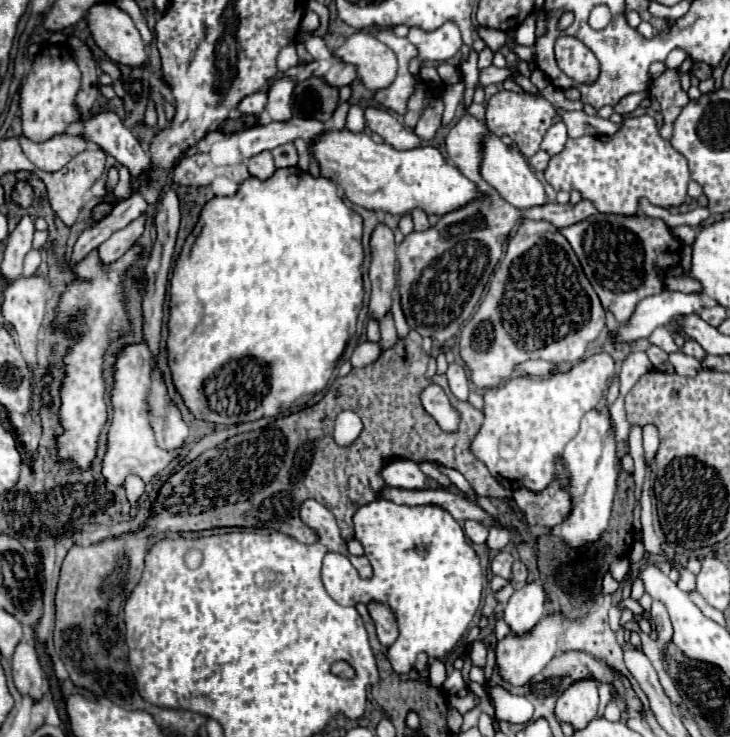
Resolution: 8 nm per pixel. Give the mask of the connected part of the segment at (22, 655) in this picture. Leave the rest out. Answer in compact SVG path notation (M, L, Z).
M20 642L12 656L14 684L22 694L30 694L34 700L42 698L42 668L34 650L34 644Z

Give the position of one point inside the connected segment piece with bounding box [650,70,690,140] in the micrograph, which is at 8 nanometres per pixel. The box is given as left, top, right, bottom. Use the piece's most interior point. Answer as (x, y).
(666, 89)

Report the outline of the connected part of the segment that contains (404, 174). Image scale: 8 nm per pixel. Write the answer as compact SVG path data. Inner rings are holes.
M328 128L324 136L312 138L308 152L318 162L320 174L342 186L346 198L352 204L374 212L380 210L402 216L414 208L420 208L426 214L442 216L478 196L476 184L460 174L454 166L450 166L432 146L400 152L388 144L376 144L366 132L354 134L348 128Z

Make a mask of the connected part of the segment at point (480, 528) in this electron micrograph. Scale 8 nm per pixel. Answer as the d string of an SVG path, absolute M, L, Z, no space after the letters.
M466 520L464 522L464 534L474 542L474 544L484 544L488 538L488 528L480 522L474 520Z

